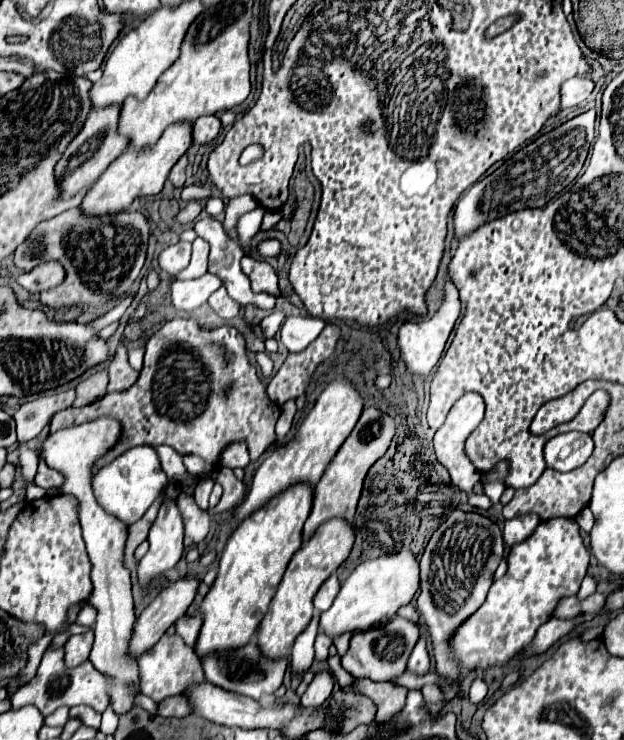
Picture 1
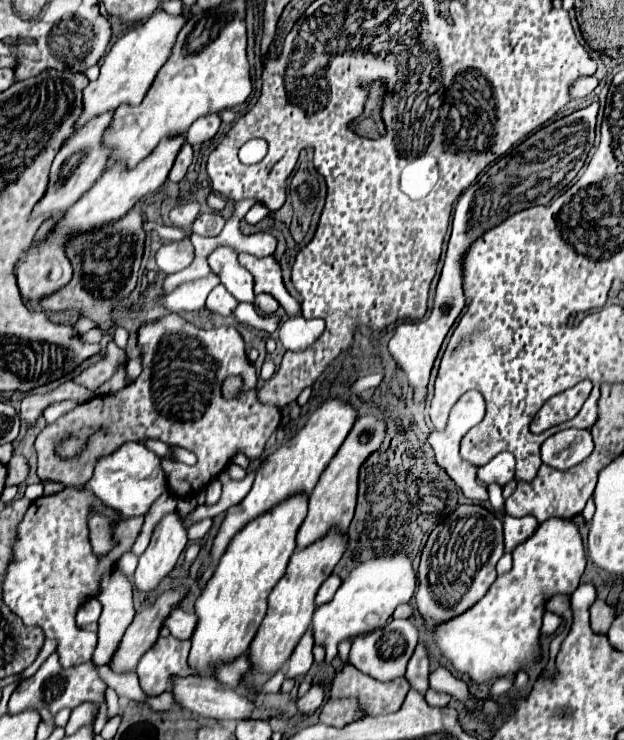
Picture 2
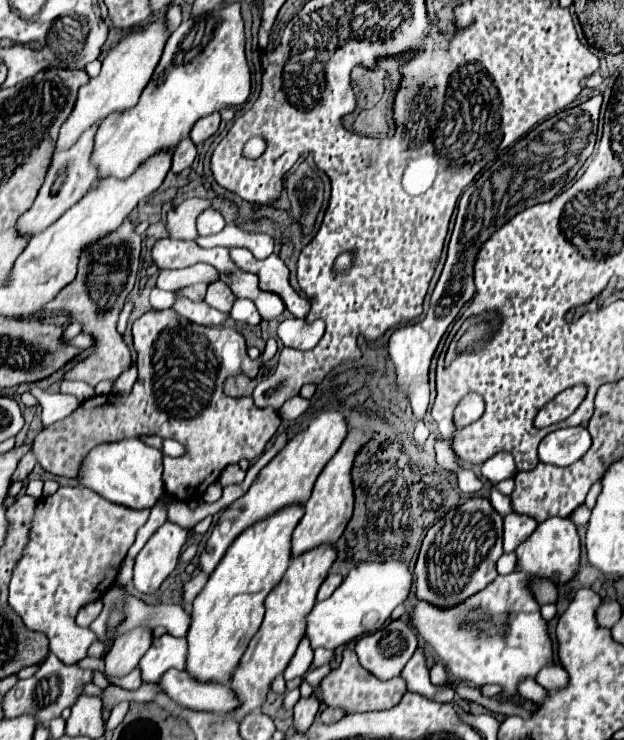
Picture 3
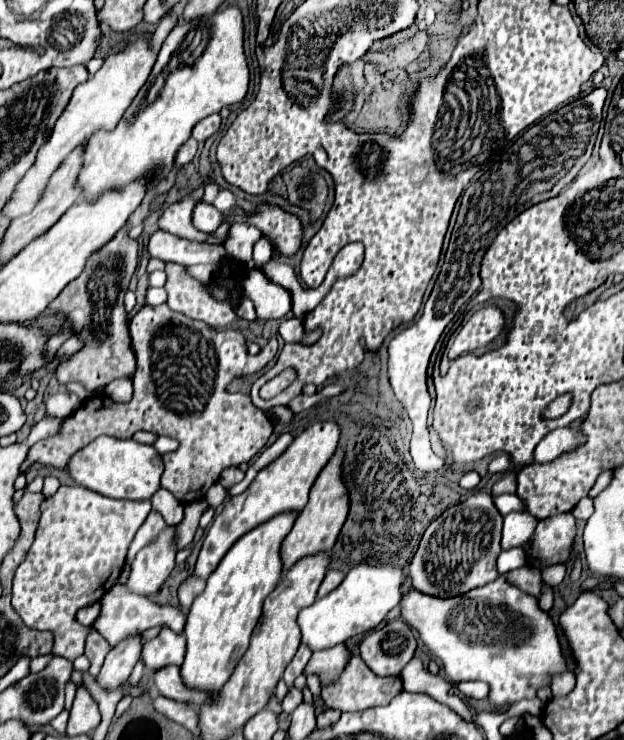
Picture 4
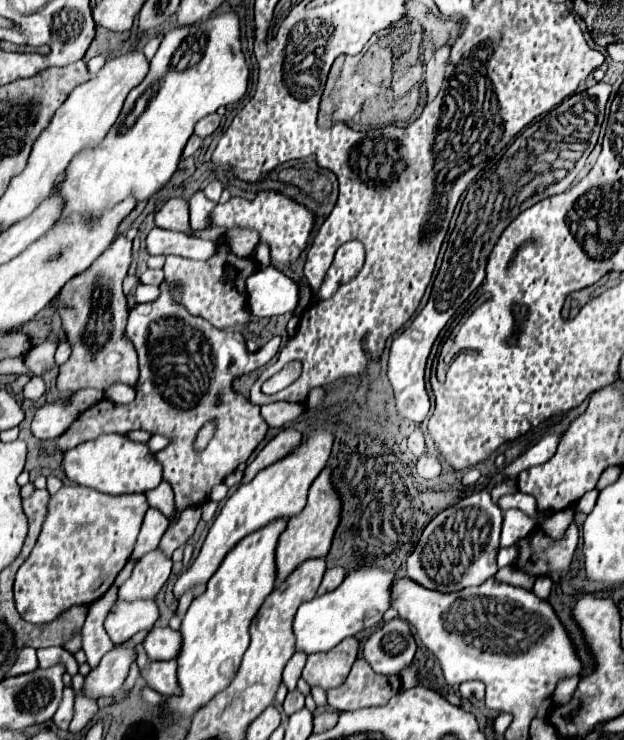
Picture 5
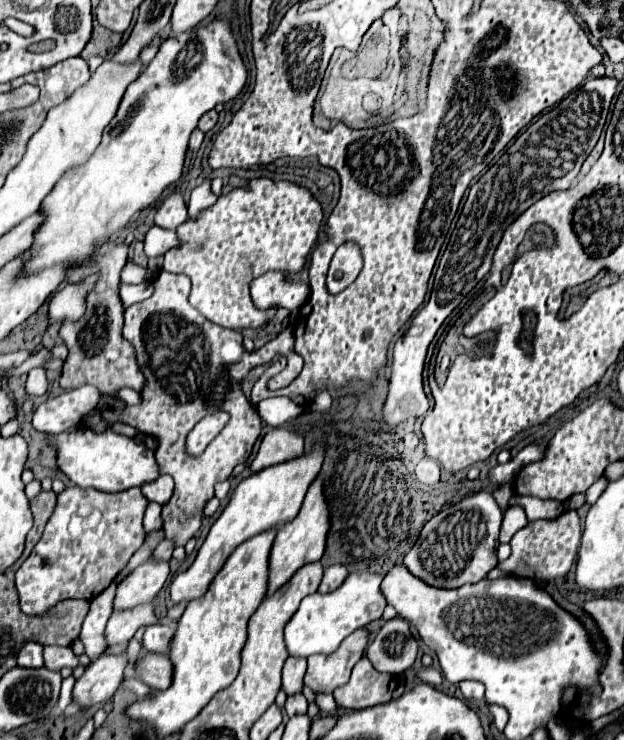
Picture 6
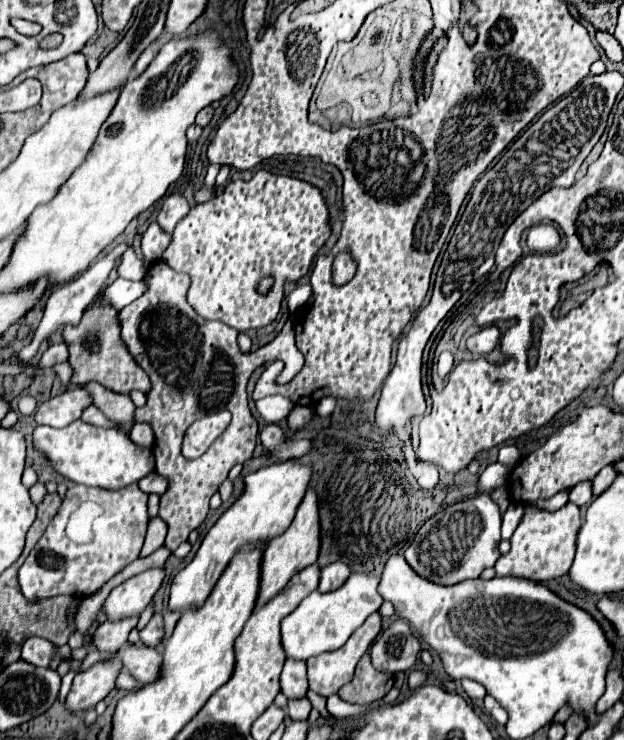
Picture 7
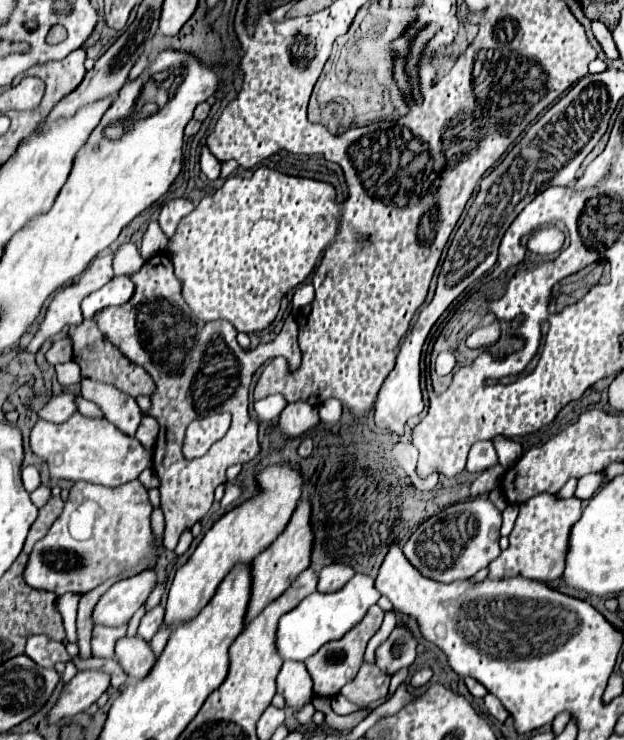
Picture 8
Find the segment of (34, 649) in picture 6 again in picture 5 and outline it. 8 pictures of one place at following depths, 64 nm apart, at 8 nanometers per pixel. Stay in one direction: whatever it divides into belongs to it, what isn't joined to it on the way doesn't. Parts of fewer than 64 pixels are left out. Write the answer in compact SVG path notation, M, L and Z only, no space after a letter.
M24 648L24 652L20 652L18 660L14 662L10 674L6 674L6 678L10 676L20 676L20 674L28 674L34 672L38 668L38 660L36 660L36 650L32 648Z

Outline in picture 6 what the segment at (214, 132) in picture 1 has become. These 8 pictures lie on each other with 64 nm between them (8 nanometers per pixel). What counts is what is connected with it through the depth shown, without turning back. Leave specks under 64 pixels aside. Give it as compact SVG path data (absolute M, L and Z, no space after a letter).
M210 110L210 112L206 112L206 114L200 118L198 128L206 134L208 130L212 130L212 128L216 126L216 122L218 122L218 112L216 112L216 110Z

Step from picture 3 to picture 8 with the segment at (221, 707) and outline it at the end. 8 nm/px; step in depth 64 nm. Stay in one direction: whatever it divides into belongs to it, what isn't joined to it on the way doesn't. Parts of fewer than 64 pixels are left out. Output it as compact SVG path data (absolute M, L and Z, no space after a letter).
M126 636L126 638L118 640L118 644L116 644L116 660L130 678L142 680L154 666L156 656L148 642L144 642L138 636L136 638Z

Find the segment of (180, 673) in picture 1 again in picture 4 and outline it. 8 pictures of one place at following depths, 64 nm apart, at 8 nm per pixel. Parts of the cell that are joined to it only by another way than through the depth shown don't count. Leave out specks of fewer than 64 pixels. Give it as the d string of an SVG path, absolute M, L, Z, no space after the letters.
M162 628L162 632L144 644L142 650L142 662L148 672L156 672L164 666L180 666L186 652L186 640L182 634L174 634L168 628Z

